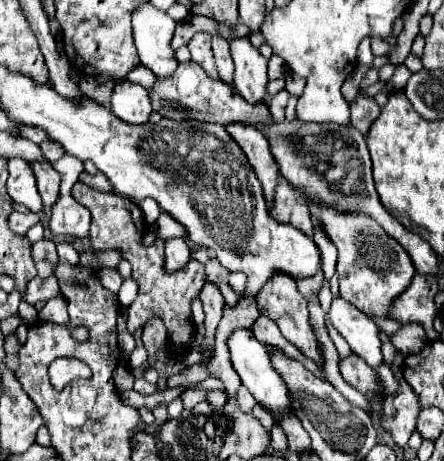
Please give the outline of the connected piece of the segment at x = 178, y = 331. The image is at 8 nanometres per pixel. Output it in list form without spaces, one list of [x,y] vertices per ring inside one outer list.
[[[77,182],[73,186],[73,198],[83,204],[89,212],[91,212],[91,246],[93,250],[121,250],[123,258],[131,262],[133,266],[133,280],[137,280],[139,284],[139,294],[135,298],[135,302],[127,308],[127,328],[133,334],[135,330],[143,328],[143,324],[157,316],[165,322],[167,330],[169,330],[169,340],[173,344],[171,350],[171,358],[179,358],[183,356],[181,352],[187,350],[195,326],[191,322],[191,300],[195,296],[199,296],[199,288],[205,284],[205,266],[191,260],[189,264],[185,264],[183,268],[179,268],[177,272],[165,274],[163,272],[163,244],[151,244],[151,246],[143,246],[141,238],[145,232],[145,222],[143,222],[143,214],[139,210],[139,206],[135,202],[131,202],[129,198],[123,198],[115,192],[99,192],[95,188],[83,186],[81,182]]]

